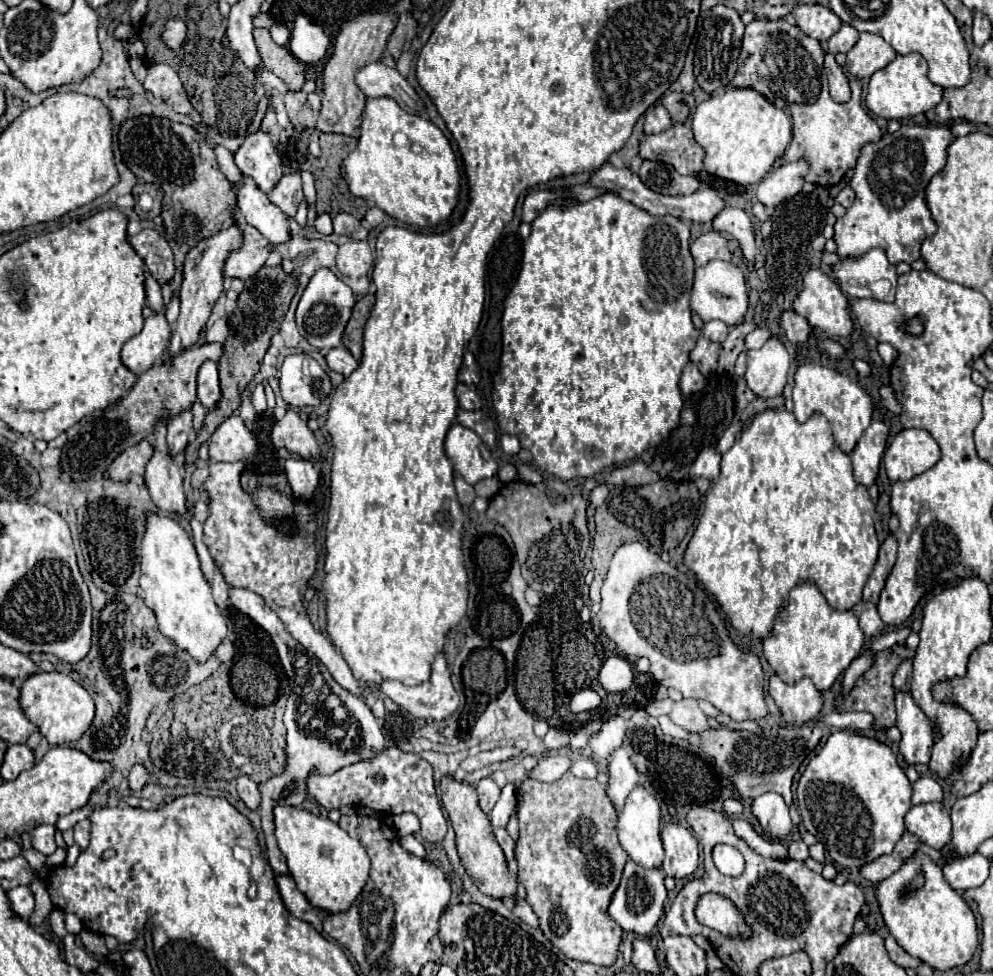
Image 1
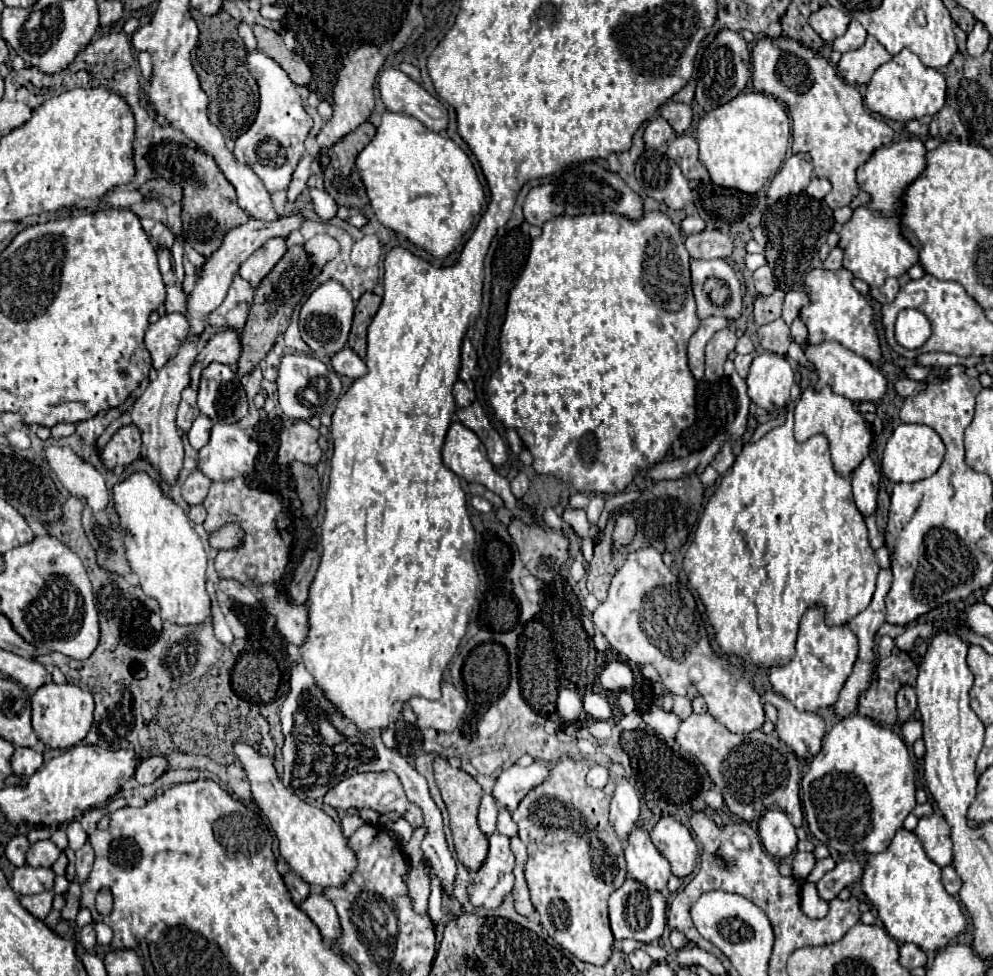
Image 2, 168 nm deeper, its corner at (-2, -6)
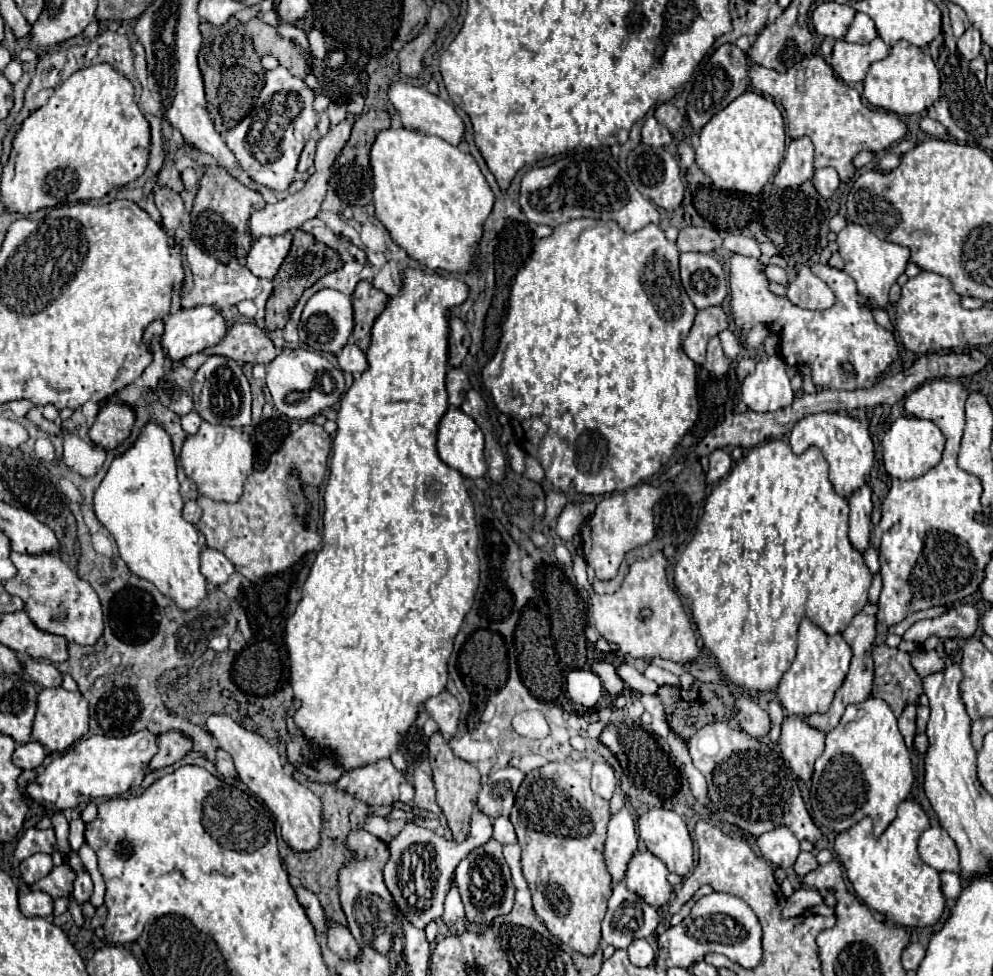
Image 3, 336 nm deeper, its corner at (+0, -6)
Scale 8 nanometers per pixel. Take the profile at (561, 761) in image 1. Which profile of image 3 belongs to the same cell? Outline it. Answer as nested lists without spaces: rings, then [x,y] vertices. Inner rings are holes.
[[[505,766],[489,774],[487,784],[481,788],[477,798],[477,808],[489,818],[509,816],[515,804],[515,792],[525,774],[519,768]]]

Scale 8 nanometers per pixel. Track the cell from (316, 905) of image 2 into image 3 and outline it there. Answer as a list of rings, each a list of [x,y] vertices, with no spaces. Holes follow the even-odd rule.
[[[329,922],[327,930],[327,948],[337,954],[341,960],[357,960],[361,958],[361,950],[357,950],[357,942],[345,926],[337,922]]]

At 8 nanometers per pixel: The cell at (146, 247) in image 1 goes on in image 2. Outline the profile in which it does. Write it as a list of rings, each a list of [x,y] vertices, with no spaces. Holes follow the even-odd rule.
[[[155,224],[153,230],[149,232],[149,236],[151,236],[151,242],[157,250],[171,250],[173,240],[175,240],[173,234],[169,232],[169,228],[165,228],[163,224]]]

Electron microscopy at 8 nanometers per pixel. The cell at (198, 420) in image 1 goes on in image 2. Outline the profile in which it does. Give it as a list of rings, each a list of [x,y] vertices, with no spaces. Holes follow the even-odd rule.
[[[199,414],[195,421],[193,422],[193,426],[191,426],[191,430],[189,430],[189,442],[191,442],[191,446],[195,448],[195,450],[201,450],[207,442],[209,442],[209,436],[211,436],[211,426],[213,426],[213,422],[205,416],[205,414]]]

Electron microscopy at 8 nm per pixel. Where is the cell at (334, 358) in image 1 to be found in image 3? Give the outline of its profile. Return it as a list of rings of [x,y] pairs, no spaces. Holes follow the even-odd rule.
[[[347,344],[337,358],[339,358],[339,366],[341,366],[343,372],[361,374],[361,372],[365,372],[369,368],[365,352],[357,344]]]

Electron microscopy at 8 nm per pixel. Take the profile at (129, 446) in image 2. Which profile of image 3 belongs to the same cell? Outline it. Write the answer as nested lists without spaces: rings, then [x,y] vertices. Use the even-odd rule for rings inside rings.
[[[107,402],[101,406],[93,426],[89,428],[89,438],[101,444],[105,450],[119,446],[129,434],[135,422],[135,414],[127,404]]]

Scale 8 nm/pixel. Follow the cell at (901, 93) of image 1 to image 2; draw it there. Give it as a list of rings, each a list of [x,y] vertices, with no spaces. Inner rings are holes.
[[[903,50],[891,62],[877,68],[865,92],[865,106],[883,118],[901,122],[933,116],[945,106],[945,78],[939,70],[927,68],[917,54]]]

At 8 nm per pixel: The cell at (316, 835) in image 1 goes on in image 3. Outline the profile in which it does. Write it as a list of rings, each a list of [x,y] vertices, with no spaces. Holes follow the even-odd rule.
[[[211,714],[207,716],[205,726],[211,732],[211,736],[217,740],[219,748],[231,754],[239,778],[277,816],[281,824],[283,840],[297,852],[317,848],[319,832],[321,832],[321,802],[307,786],[297,782],[293,776],[285,774],[279,752],[263,736],[239,726],[229,714]]]

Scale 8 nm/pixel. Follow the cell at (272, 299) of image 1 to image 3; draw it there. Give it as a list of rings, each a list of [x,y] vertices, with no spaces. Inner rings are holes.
[[[295,230],[293,234],[293,246],[291,246],[291,252],[289,256],[285,258],[283,266],[279,268],[275,280],[273,280],[273,294],[267,302],[267,314],[265,314],[265,324],[267,324],[267,330],[275,330],[275,328],[283,328],[291,316],[291,310],[295,308],[297,300],[301,298],[301,294],[313,286],[313,282],[317,282],[317,278],[325,276],[327,272],[331,270],[337,270],[339,268],[339,252],[325,246],[323,242],[317,242],[313,234],[309,232],[303,232],[303,230]],[[327,252],[327,256],[325,256]],[[327,266],[327,270],[325,270]]]

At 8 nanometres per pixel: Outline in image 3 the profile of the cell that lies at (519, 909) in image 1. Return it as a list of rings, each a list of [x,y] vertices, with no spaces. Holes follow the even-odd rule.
[[[507,844],[503,848],[503,854],[505,854],[505,860],[511,868],[511,874],[513,874],[513,882],[515,882],[515,888],[521,890],[521,888],[527,888],[527,882],[521,868],[521,847],[519,844]]]

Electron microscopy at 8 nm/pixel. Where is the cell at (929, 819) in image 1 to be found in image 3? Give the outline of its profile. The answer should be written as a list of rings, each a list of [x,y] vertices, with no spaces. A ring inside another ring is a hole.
[[[931,826],[919,838],[919,856],[925,864],[933,866],[939,872],[959,874],[959,850],[953,838],[941,828]]]

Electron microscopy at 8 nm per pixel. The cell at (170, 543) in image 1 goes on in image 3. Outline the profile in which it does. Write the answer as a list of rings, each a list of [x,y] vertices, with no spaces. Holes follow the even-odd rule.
[[[147,422],[137,440],[129,450],[115,456],[101,486],[95,490],[95,514],[99,522],[113,534],[119,554],[123,562],[129,566],[133,574],[153,582],[165,596],[173,598],[179,608],[189,610],[197,608],[199,602],[207,596],[207,580],[199,572],[199,542],[197,530],[193,524],[183,520],[183,498],[179,496],[179,480],[177,480],[177,458],[173,454],[171,436],[157,422]]]

